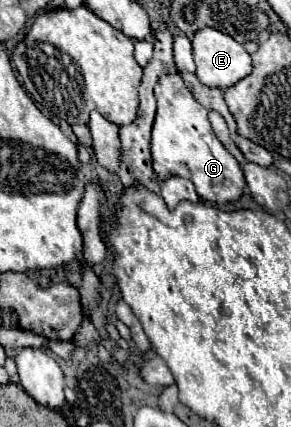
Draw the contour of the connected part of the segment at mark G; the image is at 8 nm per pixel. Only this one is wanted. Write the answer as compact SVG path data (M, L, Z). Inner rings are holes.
M175 73L161 77L155 85L155 99L157 115L153 123L151 155L157 181L163 183L169 177L185 177L195 185L197 195L207 203L225 205L237 201L243 195L243 189L247 187L243 169L215 137L207 119L207 109L193 99L181 75Z

